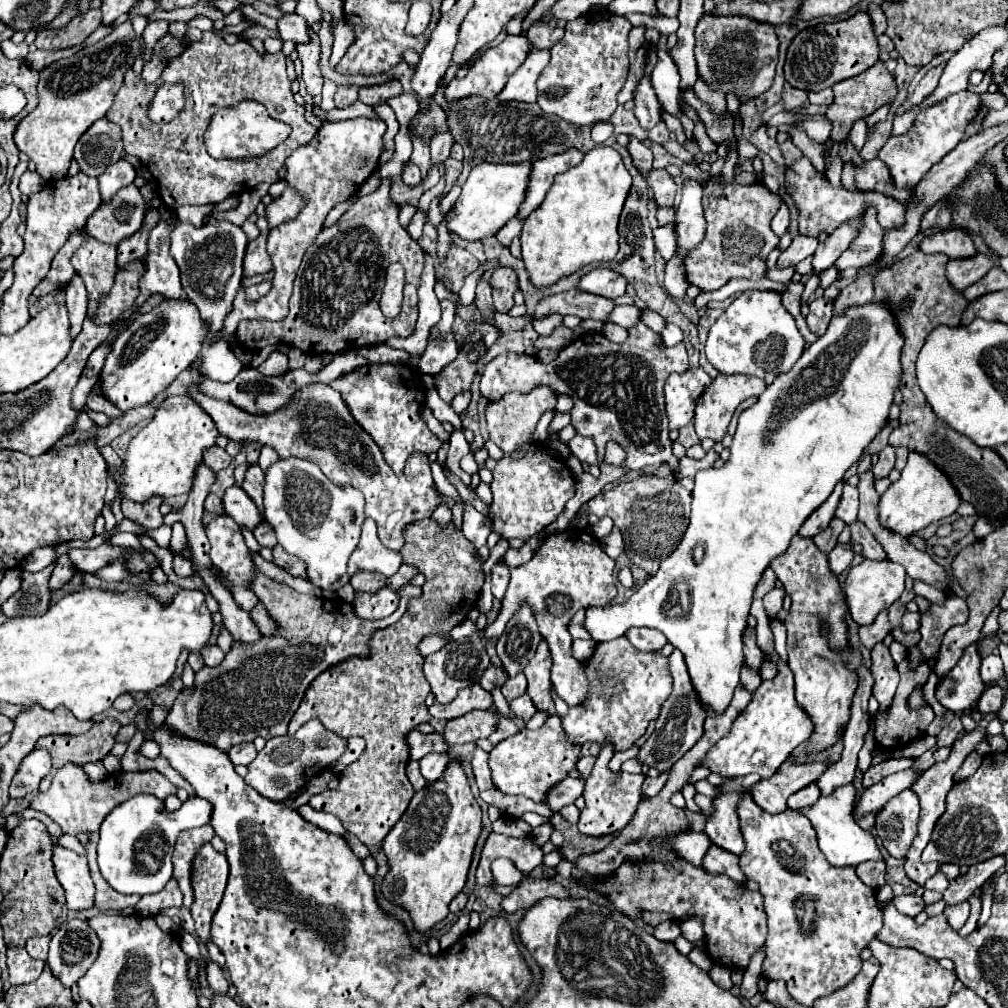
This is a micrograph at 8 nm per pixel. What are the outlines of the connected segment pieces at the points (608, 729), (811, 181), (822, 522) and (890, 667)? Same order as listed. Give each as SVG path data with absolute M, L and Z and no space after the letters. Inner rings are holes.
M626 637L596 643L594 653L584 661L584 673L590 681L588 699L578 707L570 707L568 715L562 717L564 733L574 745L594 741L598 745L614 745L614 753L630 749L646 733L648 723L658 717L662 703L672 693L668 657L638 651Z
M800 157L788 167L784 189L798 209L798 233L800 235L808 235L808 237L818 237L820 233L830 235L834 229L838 229L838 225L844 225L844 223L852 221L854 217L862 217L870 205L876 209L876 217L878 217L878 223L882 225L882 229L888 231L888 229L896 229L896 227L904 225L904 205L902 203L898 203L896 199L886 197L882 193L874 193L874 191L852 193L848 189L836 189L828 183L824 173L814 169L814 165L810 163L808 157Z
M840 481L840 483L834 487L834 493L822 503L822 507L818 507L818 509L810 515L810 521L806 521L806 525L802 525L802 529L798 531L800 537L814 537L816 533L820 533L820 531L826 529L826 525L830 523L830 519L834 517L836 507L838 507L838 499L840 499L842 487L844 487L844 481Z
M884 643L874 645L872 649L872 677L874 677L874 697L880 703L880 711L886 713L890 709L894 691L898 687L898 671L890 657L890 651Z

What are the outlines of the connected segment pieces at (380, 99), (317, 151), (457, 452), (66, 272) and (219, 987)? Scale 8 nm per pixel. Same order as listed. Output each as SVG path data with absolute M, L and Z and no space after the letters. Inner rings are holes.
M388 81L388 83L382 83L382 85L360 87L358 89L358 99L362 103L368 103L368 105L378 105L378 103L386 103L388 97L400 95L400 93L402 93L400 81Z
M358 117L348 121L322 123L316 135L312 137L312 141L294 149L294 153L284 161L286 167L284 181L288 183L290 189L298 191L304 197L304 207L300 209L298 217L272 229L266 241L266 249L274 265L274 279L272 279L270 293L256 303L248 303L245 298L245 287L241 286L234 301L234 309L224 321L222 337L228 339L236 331L236 325L242 319L282 321L286 317L292 283L306 249L314 243L316 235L322 231L324 219L330 213L330 209L354 197L360 185L378 169L378 159L384 149L384 133L386 133L386 123L382 119Z
M456 429L456 431L452 433L452 437L450 437L450 449L448 449L446 465L448 465L448 469L450 469L452 473L456 473L464 483L470 483L470 475L460 469L460 459L462 459L464 455L468 455L468 453L470 453L470 445L468 445L468 441L464 439L464 433L462 433L460 429Z
M84 234L70 237L68 243L58 251L58 255L56 255L54 261L52 261L52 269L48 271L48 275L46 275L46 277L36 285L36 289L32 291L36 297L42 297L42 295L52 293L58 283L64 283L66 279L72 277L74 269L72 269L72 265L70 265L70 257L68 257L68 255L74 253L74 251L82 245L83 239Z
M210 957L206 959L206 979L208 979L208 985L214 993L226 993L228 991L228 981L224 977L224 969L218 967L218 963L214 963Z

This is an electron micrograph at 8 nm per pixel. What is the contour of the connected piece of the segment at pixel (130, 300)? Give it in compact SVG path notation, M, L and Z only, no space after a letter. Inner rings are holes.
M130 261L124 269L116 271L114 285L110 293L104 297L104 301L98 303L98 309L94 313L96 325L106 325L116 319L116 311L126 311L134 304L140 295L138 291L138 279L144 273L142 261Z

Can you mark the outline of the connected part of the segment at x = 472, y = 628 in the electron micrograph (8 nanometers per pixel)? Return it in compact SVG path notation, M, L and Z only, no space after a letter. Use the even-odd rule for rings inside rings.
M464 619L462 623L458 623L452 631L450 631L450 639L460 639L460 637L466 637L466 635L480 635L480 631L476 629L476 623L472 623L470 619Z

